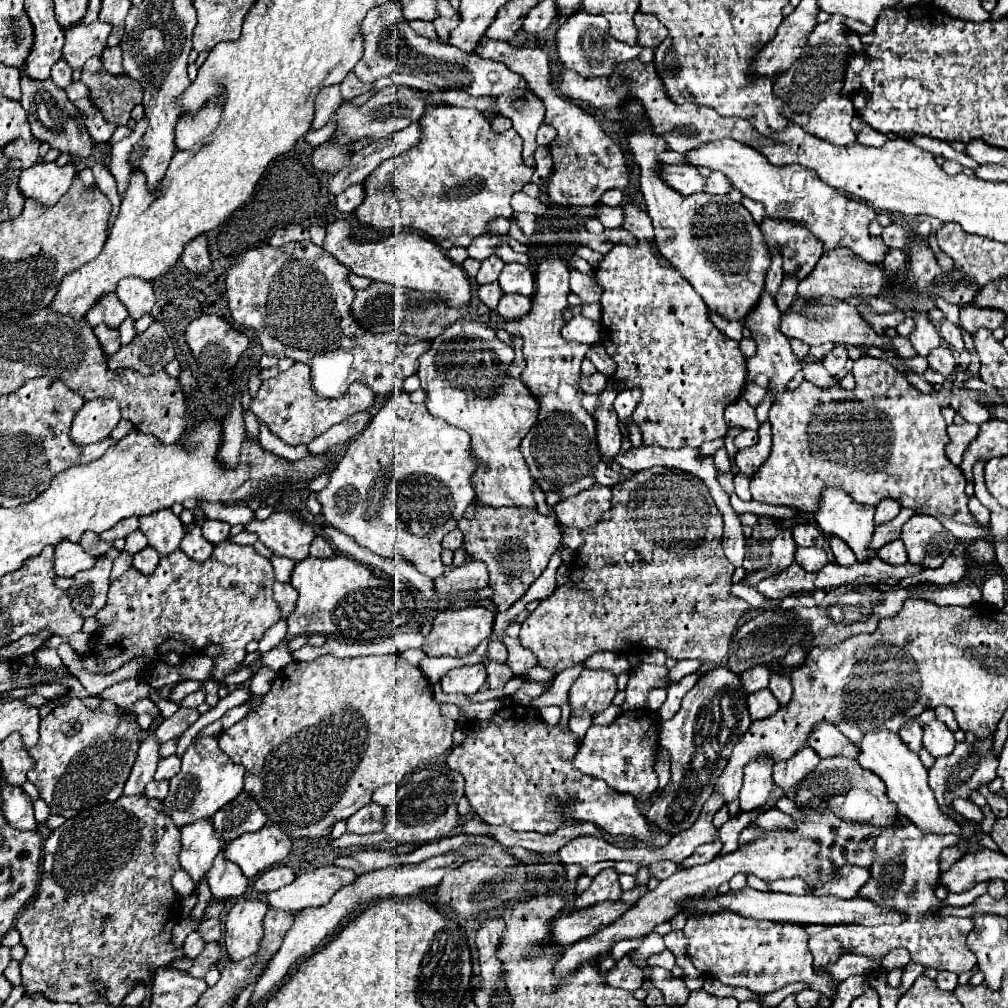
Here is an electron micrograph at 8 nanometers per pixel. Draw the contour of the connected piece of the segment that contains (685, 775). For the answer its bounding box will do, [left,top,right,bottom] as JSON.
[648,665,750,835]

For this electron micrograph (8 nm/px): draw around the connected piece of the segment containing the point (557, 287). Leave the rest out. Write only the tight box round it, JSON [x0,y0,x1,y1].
[504,257,600,499]

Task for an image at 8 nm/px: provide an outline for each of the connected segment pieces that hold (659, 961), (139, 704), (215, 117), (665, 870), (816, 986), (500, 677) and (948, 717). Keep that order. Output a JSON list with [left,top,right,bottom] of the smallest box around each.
[[648,949,676,969],[132,699,162,719],[176,103,220,149],[648,861,678,879],[682,911,824,993],[486,661,512,689],[936,707,958,733]]

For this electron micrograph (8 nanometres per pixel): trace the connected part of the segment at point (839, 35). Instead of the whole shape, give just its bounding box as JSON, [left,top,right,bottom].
[776,15,862,147]

